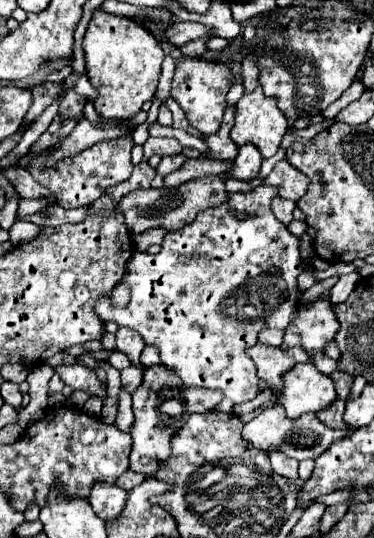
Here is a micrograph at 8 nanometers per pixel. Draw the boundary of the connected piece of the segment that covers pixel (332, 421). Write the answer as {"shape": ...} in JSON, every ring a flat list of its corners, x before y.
{"shape":[[336,399,328,409,320,411,318,413,318,419,322,423,326,423,328,427,332,429,340,429,340,431,352,431,352,427,348,423,344,423,344,401,342,399]]}

